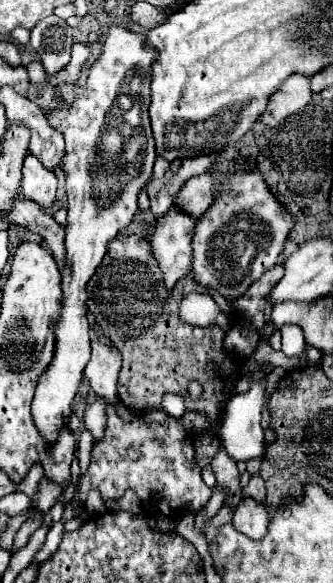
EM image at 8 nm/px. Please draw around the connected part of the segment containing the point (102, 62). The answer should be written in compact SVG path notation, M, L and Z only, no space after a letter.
M111 26L107 32L105 48L101 58L95 62L90 69L94 69L94 76L91 74L85 82L83 88L77 84L59 84L55 86L61 96L59 96L59 106L51 112L47 112L47 120L55 130L59 130L65 138L65 156L61 162L61 170L65 172L65 190L67 190L67 226L65 226L65 248L67 248L67 266L61 270L63 276L63 310L61 310L61 320L57 324L57 344L55 344L55 358L51 366L43 372L35 398L31 404L31 412L35 418L35 424L39 432L43 434L45 440L55 442L57 430L69 424L69 414L71 414L71 400L77 394L77 388L83 378L83 368L89 362L89 322L85 320L87 314L87 290L85 284L93 276L95 268L101 264L107 244L133 220L137 214L137 194L145 186L145 182L153 174L153 162L155 162L155 142L153 142L153 132L149 126L149 120L141 116L149 116L149 82L151 82L151 64L157 58L155 50L145 46L145 36L139 32L131 32L121 26Z

